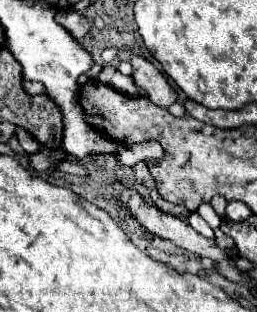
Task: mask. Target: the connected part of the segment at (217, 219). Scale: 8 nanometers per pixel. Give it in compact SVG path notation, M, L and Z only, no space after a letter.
M205 203L205 205L199 205L199 209L197 209L197 213L213 227L213 229L217 229L219 225L221 225L221 215L217 215L217 211L211 207L211 203Z

